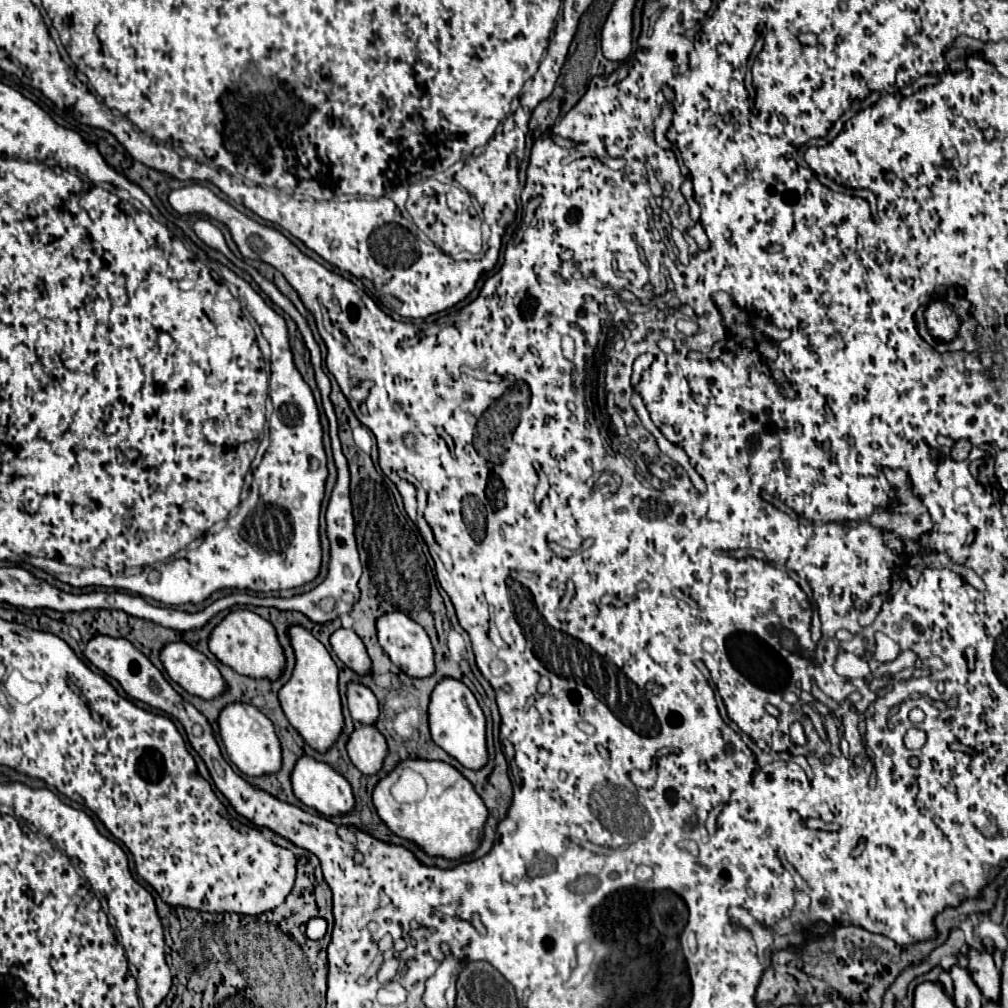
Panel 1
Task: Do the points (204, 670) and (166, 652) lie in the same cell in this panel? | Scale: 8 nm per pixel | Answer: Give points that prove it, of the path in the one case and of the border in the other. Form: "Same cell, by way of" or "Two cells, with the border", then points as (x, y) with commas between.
Same cell, by way of (177, 668)

